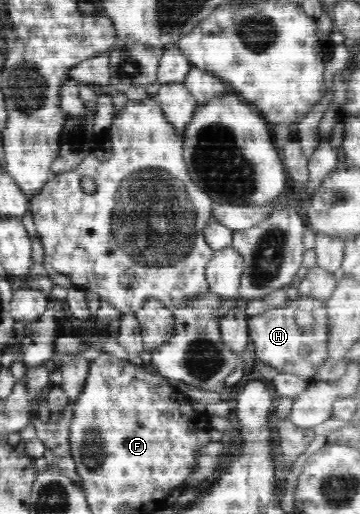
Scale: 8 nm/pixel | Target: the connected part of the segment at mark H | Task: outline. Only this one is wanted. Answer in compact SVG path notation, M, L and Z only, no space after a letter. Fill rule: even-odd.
M294 295L291 300L278 308L267 308L264 314L250 316L247 320L249 336L255 346L255 353L258 360L269 364L282 374L298 374L309 380L315 380L316 368L324 364L328 357L329 329L328 309L326 303L312 297ZM296 312L310 312L314 322L310 328L301 328L296 323ZM308 346L308 354L302 356L300 348Z

